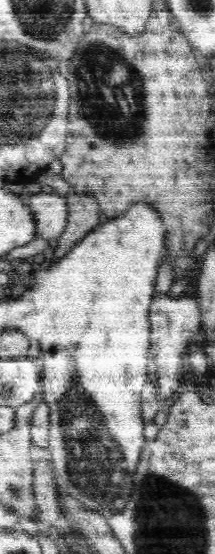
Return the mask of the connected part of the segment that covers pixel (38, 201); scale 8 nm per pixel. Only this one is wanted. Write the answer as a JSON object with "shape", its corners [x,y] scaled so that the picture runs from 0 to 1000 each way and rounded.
{"shape":[[[200,345],[149,350],[130,377],[167,408],[167,422],[219,433],[270,430],[316,388],[307,354]]]}

